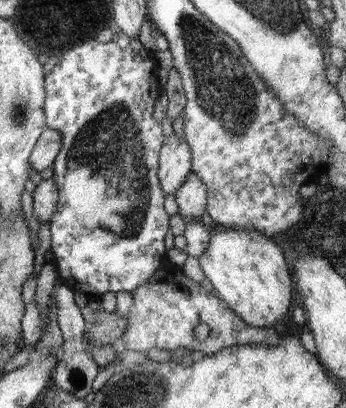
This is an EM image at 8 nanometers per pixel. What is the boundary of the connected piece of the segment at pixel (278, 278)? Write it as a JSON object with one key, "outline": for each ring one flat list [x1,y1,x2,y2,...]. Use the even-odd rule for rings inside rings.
{"outline":[[211,229,207,249,198,260,217,295,247,325,274,327,277,321,290,314,294,298,291,269,271,236,254,229]]}

